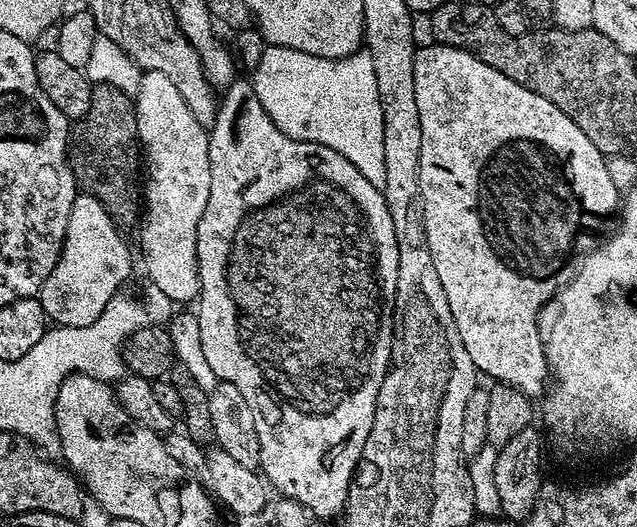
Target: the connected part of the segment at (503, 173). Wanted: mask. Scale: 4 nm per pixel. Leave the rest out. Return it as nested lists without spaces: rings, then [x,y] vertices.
[[[432,44],[433,46],[422,45],[415,56],[415,104],[419,104],[419,128],[423,128],[423,144],[419,148],[419,192],[421,193],[421,203],[423,204],[423,212],[425,213],[425,231],[427,232],[427,244],[431,248],[431,260],[435,260],[435,272],[439,272],[439,280],[443,283],[443,290],[447,292],[447,302],[451,304],[451,316],[455,316],[455,324],[459,328],[459,336],[463,340],[463,348],[467,348],[467,356],[471,356],[471,360],[477,365],[478,371],[482,375],[485,374],[489,380],[493,382],[505,382],[508,386],[519,388],[519,392],[530,396],[541,396],[546,393],[547,379],[549,378],[549,365],[545,359],[545,349],[541,343],[541,337],[537,331],[537,317],[539,312],[545,306],[545,301],[552,298],[559,289],[559,281],[557,282],[557,269],[561,266],[561,261],[565,258],[565,253],[573,246],[573,233],[581,226],[581,217],[584,216],[585,210],[589,214],[605,214],[609,209],[616,207],[619,202],[619,191],[614,185],[614,181],[610,179],[610,173],[607,172],[607,164],[605,163],[606,155],[601,153],[599,148],[595,148],[595,144],[591,144],[591,140],[587,140],[587,136],[583,136],[583,132],[571,121],[566,114],[559,112],[559,108],[555,108],[555,104],[551,104],[547,100],[543,100],[543,96],[539,96],[535,92],[531,92],[527,88],[523,88],[515,80],[507,80],[507,76],[503,76],[499,72],[495,72],[495,68],[491,68],[487,64],[483,64],[483,60],[479,60],[473,54],[469,54],[466,50],[460,50],[454,46],[446,46],[444,44]]]

